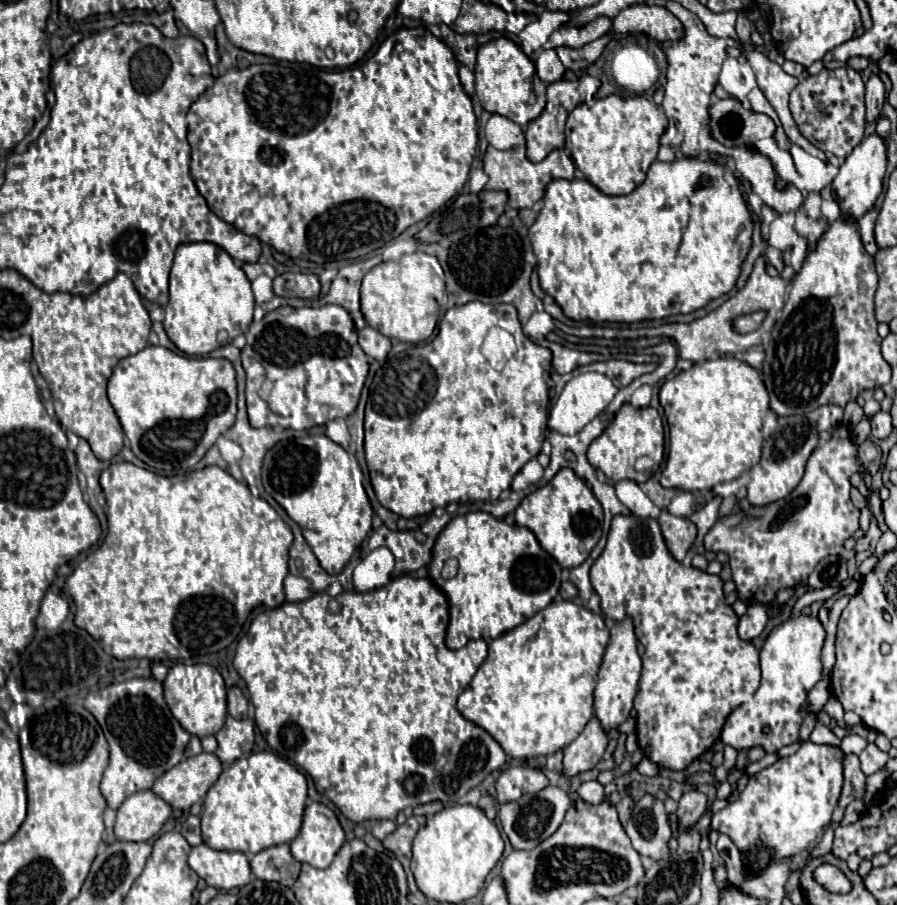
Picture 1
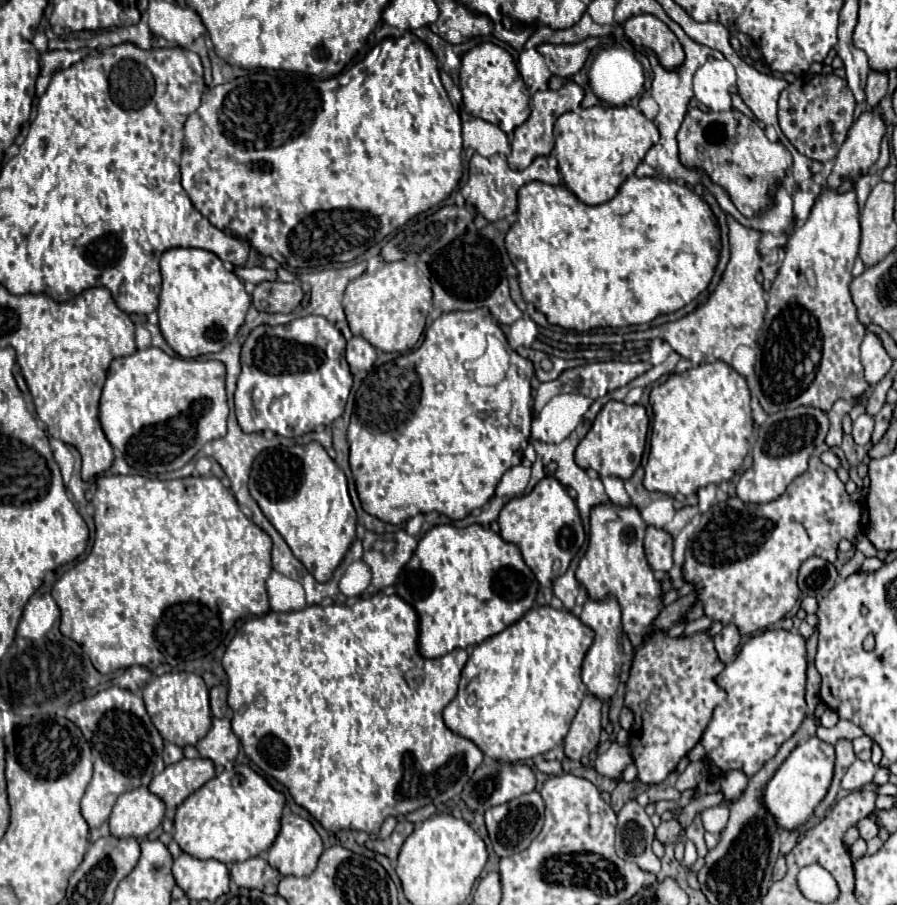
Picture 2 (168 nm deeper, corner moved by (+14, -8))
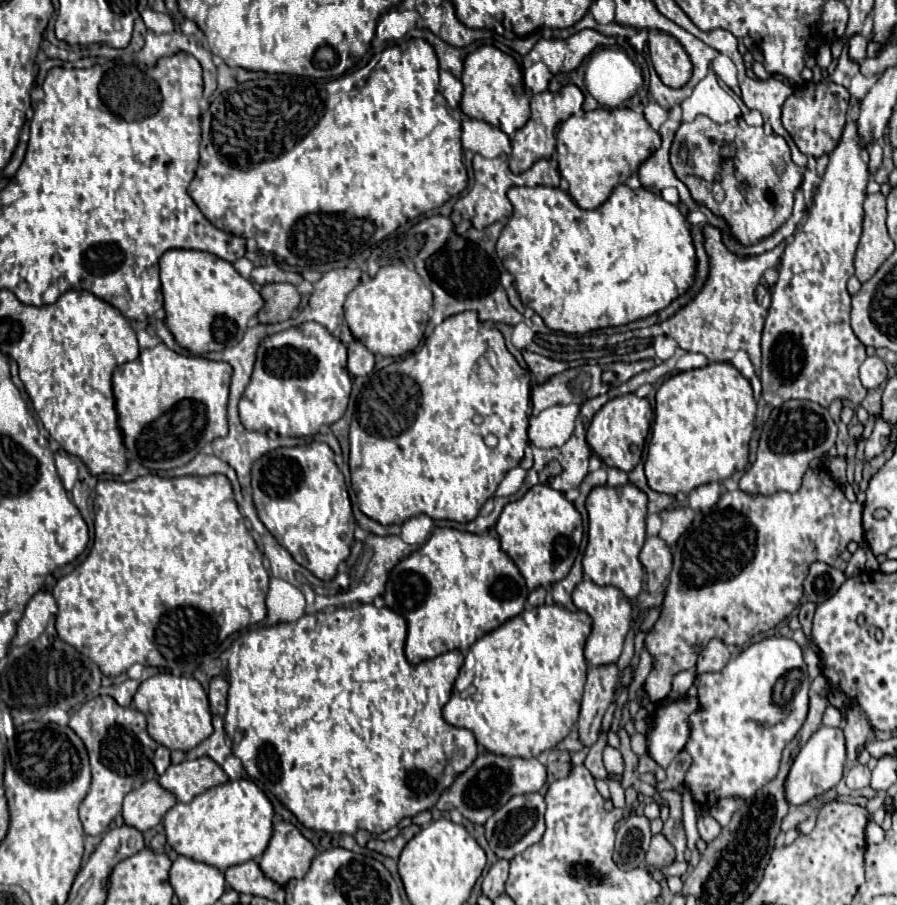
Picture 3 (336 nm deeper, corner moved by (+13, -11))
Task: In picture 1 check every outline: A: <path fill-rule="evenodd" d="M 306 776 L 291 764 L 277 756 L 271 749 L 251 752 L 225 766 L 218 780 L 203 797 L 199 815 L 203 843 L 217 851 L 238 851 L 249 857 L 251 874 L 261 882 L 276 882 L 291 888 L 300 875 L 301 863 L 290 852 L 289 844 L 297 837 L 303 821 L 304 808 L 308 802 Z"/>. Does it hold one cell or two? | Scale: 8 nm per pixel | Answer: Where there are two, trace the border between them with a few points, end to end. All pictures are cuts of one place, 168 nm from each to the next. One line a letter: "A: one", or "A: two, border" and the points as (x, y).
A: two, border (288, 844), (275, 844), (249, 855)

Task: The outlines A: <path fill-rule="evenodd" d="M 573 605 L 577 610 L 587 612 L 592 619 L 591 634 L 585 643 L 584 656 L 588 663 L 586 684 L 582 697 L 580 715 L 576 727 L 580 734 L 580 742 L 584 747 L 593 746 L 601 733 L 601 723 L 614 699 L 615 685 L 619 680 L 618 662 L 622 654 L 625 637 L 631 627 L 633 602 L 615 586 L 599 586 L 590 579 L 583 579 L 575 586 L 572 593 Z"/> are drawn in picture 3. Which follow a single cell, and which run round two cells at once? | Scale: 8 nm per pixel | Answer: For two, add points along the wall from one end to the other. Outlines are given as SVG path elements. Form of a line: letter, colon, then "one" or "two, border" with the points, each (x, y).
A: two, border (615, 664), (601, 665), (588, 665)

